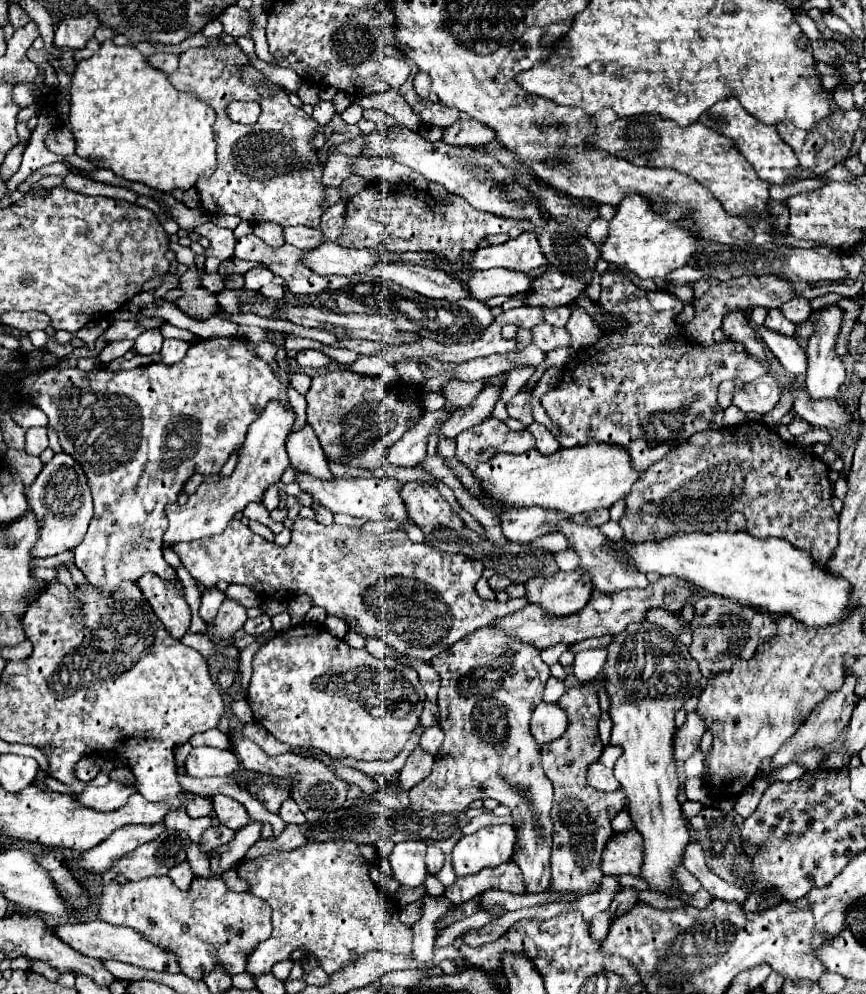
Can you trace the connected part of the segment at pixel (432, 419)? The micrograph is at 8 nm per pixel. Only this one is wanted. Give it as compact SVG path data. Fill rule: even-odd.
M426 411L422 419L408 433L404 433L404 437L396 445L388 449L386 453L388 463L394 463L398 467L412 467L420 463L426 457L428 433L444 419L446 411Z

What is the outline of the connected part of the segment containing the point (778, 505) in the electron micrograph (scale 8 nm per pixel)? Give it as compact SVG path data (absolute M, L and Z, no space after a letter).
M744 421L738 427L696 433L640 475L634 491L626 497L626 511L620 519L620 527L626 541L640 543L644 539L664 539L664 535L676 531L716 531L718 523L724 523L732 513L740 511L746 517L746 531L750 535L784 539L808 551L816 563L826 563L838 547L838 515L830 505L832 483L828 471L826 463L816 463L816 455L782 441L780 435L762 421Z

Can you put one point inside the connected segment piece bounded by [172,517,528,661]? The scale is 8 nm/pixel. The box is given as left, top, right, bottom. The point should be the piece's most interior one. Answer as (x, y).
(394, 588)

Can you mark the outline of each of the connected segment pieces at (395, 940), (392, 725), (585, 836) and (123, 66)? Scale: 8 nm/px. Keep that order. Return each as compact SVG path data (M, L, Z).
M306 843L294 851L274 851L258 859L244 859L236 873L250 883L250 893L264 899L272 907L274 931L270 939L260 943L248 959L248 971L262 975L272 969L274 963L290 959L290 953L304 949L318 959L320 967L328 973L336 973L346 963L370 951L412 951L412 929L398 921L398 907L390 901L382 889L370 879L370 869L376 861L376 849L362 843Z
M302 623L278 633L256 653L246 699L254 711L254 719L290 747L316 747L332 757L392 761L416 729L426 693L418 673L410 665L392 657L376 659L366 649L352 649L326 629Z
M596 677L596 685L580 685L580 693L584 697L576 697L576 687L568 689L558 705L568 715L566 733L542 747L542 765L548 779L554 785L554 807L552 807L552 823L554 823L554 845L552 845L552 885L550 891L576 891L584 893L594 889L602 881L600 871L600 855L604 851L606 841L612 835L610 821L618 811L624 809L624 793L600 793L594 787L588 787L586 771L596 759L600 759L600 751L604 745L598 735L598 719L600 719L600 703L598 689L604 685L602 677Z
M104 41L92 57L76 65L72 75L68 123L76 139L76 155L92 161L96 167L110 169L126 181L144 183L164 193L174 189L188 191L200 177L212 175L216 169L216 141L212 131L214 119L216 113L212 107L190 93L180 93L168 81L168 75L152 69L144 55L132 45L118 47L112 41Z

